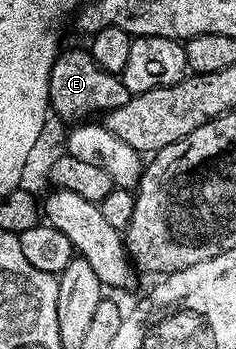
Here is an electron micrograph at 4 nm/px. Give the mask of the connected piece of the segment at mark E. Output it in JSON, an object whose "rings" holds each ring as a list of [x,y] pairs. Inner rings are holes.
{"rings":[[[89,50],[66,51],[59,54],[58,60],[52,65],[50,74],[50,105],[53,114],[70,121],[86,121],[99,111],[105,113],[112,109],[120,109],[124,101],[131,97],[130,90],[122,84],[119,76],[108,73],[96,65]]]}

